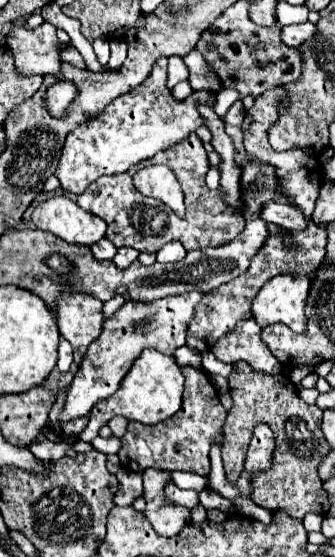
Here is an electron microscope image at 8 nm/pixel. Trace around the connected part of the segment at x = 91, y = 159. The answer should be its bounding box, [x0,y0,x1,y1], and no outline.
[54,56,214,194]

